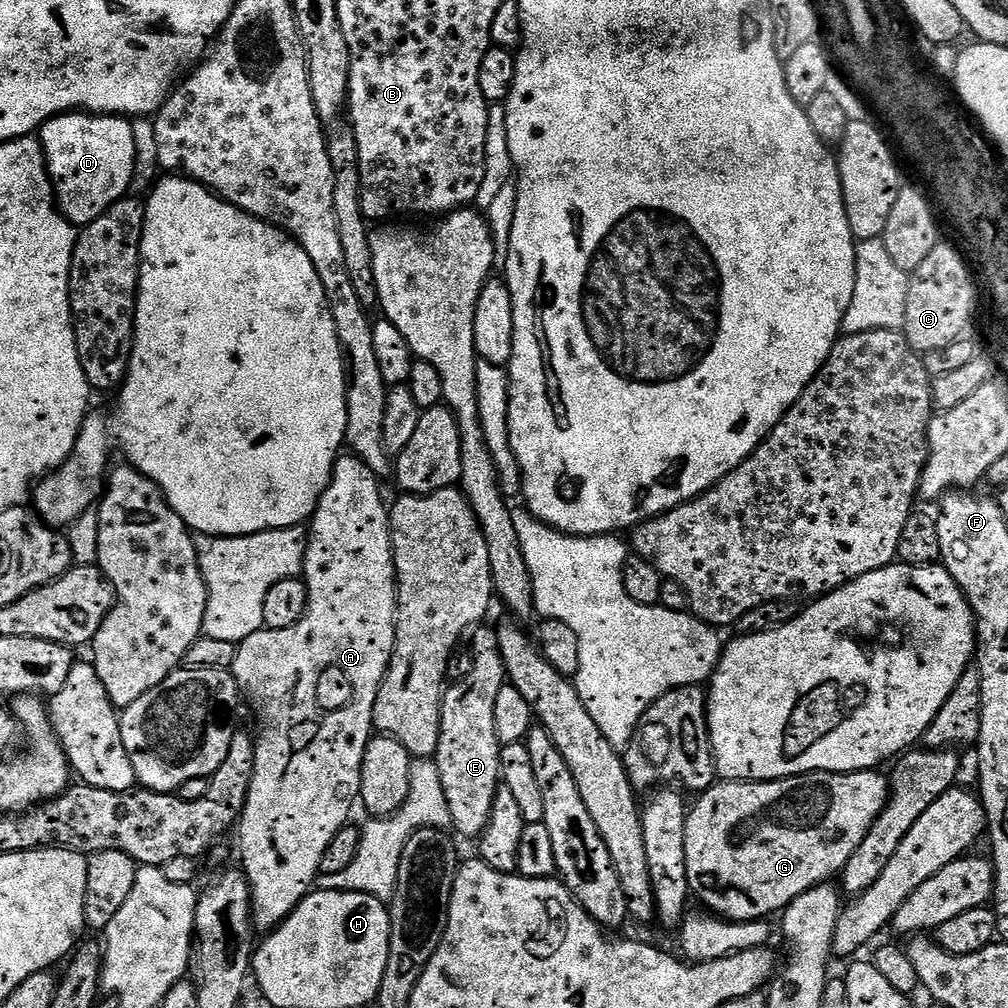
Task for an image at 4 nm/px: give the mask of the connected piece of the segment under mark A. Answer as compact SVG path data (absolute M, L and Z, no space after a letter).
M341 454L336 457L336 467L332 470L332 478L328 481L328 489L320 496L320 504L312 513L310 531L308 532L308 549L304 552L304 570L302 579L308 586L308 609L306 614L294 626L275 630L261 630L250 634L250 638L242 641L236 649L236 657L231 666L231 673L240 688L241 697L256 711L256 720L260 723L260 736L255 737L256 761L254 762L254 778L250 782L248 801L238 821L240 832L240 860L242 871L252 891L252 923L261 933L267 934L280 927L286 917L296 909L305 896L313 891L320 876L322 854L326 854L326 846L349 823L352 807L357 807L360 798L360 771L362 758L366 754L368 741L374 735L372 715L374 702L378 698L378 690L388 673L388 663L392 660L392 651L396 641L396 567L392 553L392 528L388 525L389 505L384 505L384 496L380 493L378 477L371 472L358 457Z

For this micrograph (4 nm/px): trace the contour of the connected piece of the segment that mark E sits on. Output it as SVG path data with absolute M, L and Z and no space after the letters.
M480 626L471 633L472 636L472 669L461 684L447 689L444 700L440 704L440 733L434 757L438 766L438 774L442 778L442 790L446 794L446 806L450 806L452 828L464 836L478 838L490 822L490 814L494 810L496 792L502 787L500 782L500 749L498 730L494 730L494 706L498 699L498 690L506 682L502 650L498 646L496 628Z

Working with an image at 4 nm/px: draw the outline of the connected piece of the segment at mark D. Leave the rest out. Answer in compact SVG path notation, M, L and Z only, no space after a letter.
M73 110L53 116L38 130L60 213L73 226L94 222L115 200L129 195L135 168L132 123L131 119L122 116Z

